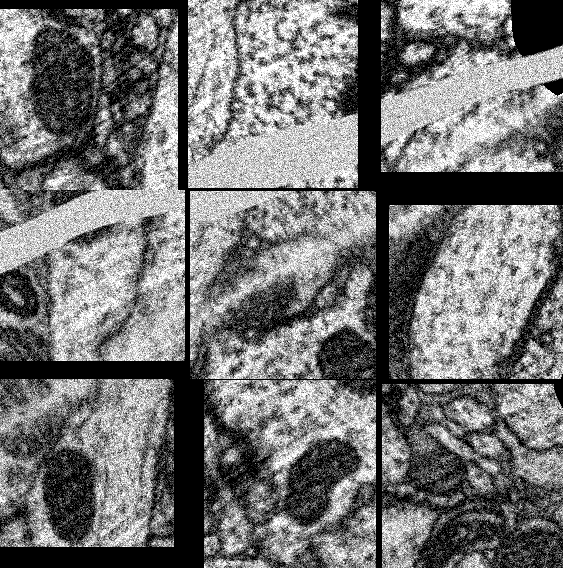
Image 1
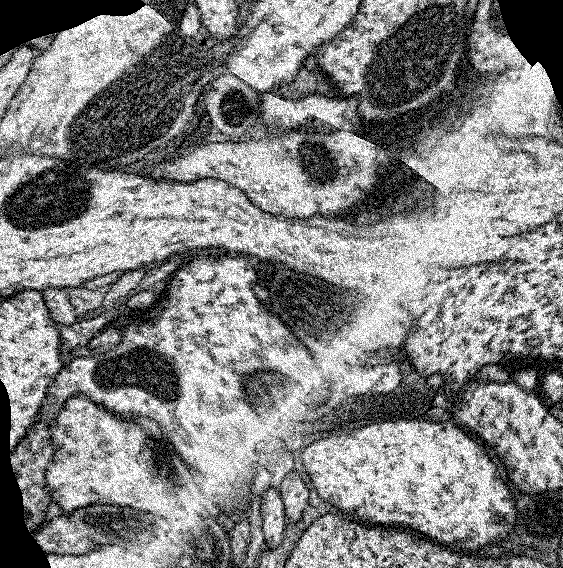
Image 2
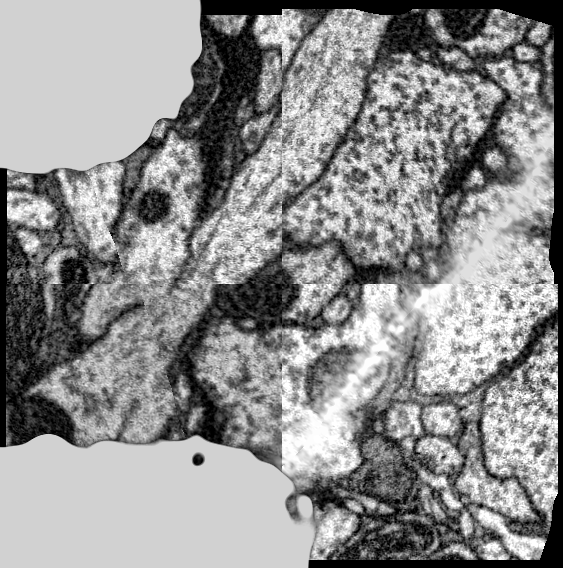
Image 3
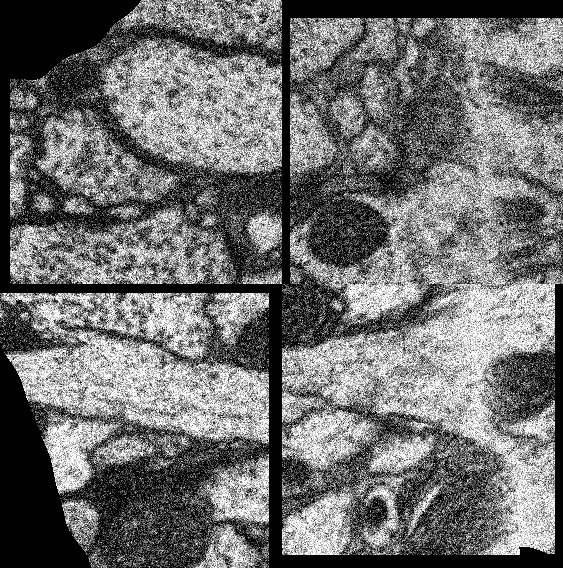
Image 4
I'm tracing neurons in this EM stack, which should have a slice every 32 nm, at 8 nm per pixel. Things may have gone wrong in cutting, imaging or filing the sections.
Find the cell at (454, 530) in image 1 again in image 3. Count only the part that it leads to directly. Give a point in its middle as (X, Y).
(400, 537)

